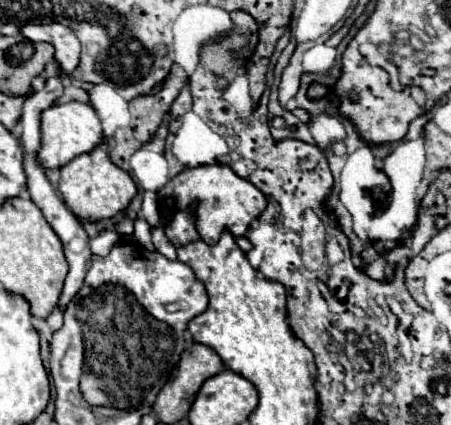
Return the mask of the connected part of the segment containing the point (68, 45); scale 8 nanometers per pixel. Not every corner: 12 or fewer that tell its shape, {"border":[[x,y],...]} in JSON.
{"border":[[27,23],[21,35],[49,41],[71,75],[79,67],[81,45],[61,23]]}

